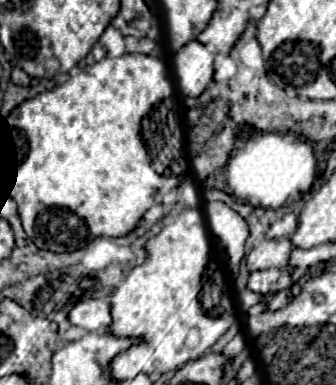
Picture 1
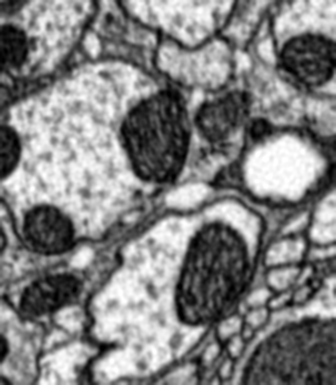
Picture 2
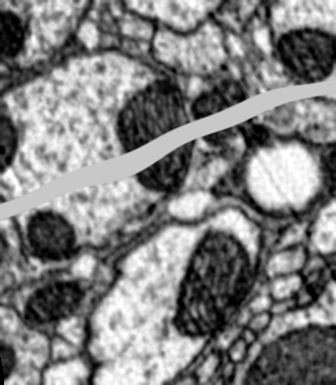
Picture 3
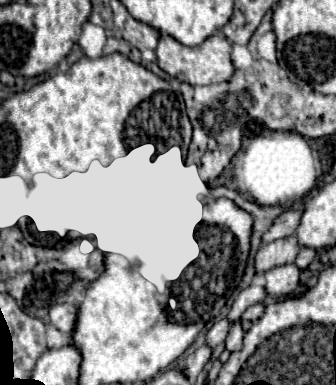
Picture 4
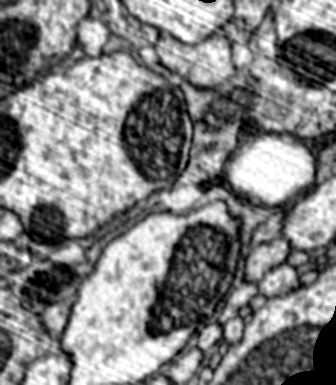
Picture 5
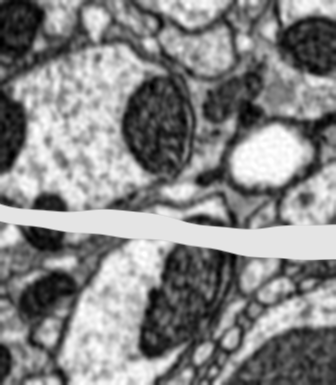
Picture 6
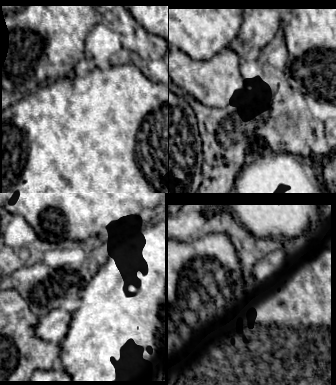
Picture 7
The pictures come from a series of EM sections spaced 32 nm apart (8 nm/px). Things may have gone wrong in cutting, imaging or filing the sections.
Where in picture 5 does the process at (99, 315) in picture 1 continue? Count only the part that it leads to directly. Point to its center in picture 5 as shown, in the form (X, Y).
(56, 316)

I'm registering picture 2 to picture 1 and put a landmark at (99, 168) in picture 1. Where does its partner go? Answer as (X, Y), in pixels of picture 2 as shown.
(84, 171)

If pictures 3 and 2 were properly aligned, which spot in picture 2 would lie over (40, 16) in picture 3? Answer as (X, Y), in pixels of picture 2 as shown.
(45, 27)

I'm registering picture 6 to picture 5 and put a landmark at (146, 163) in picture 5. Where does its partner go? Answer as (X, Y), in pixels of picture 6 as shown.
(147, 155)

